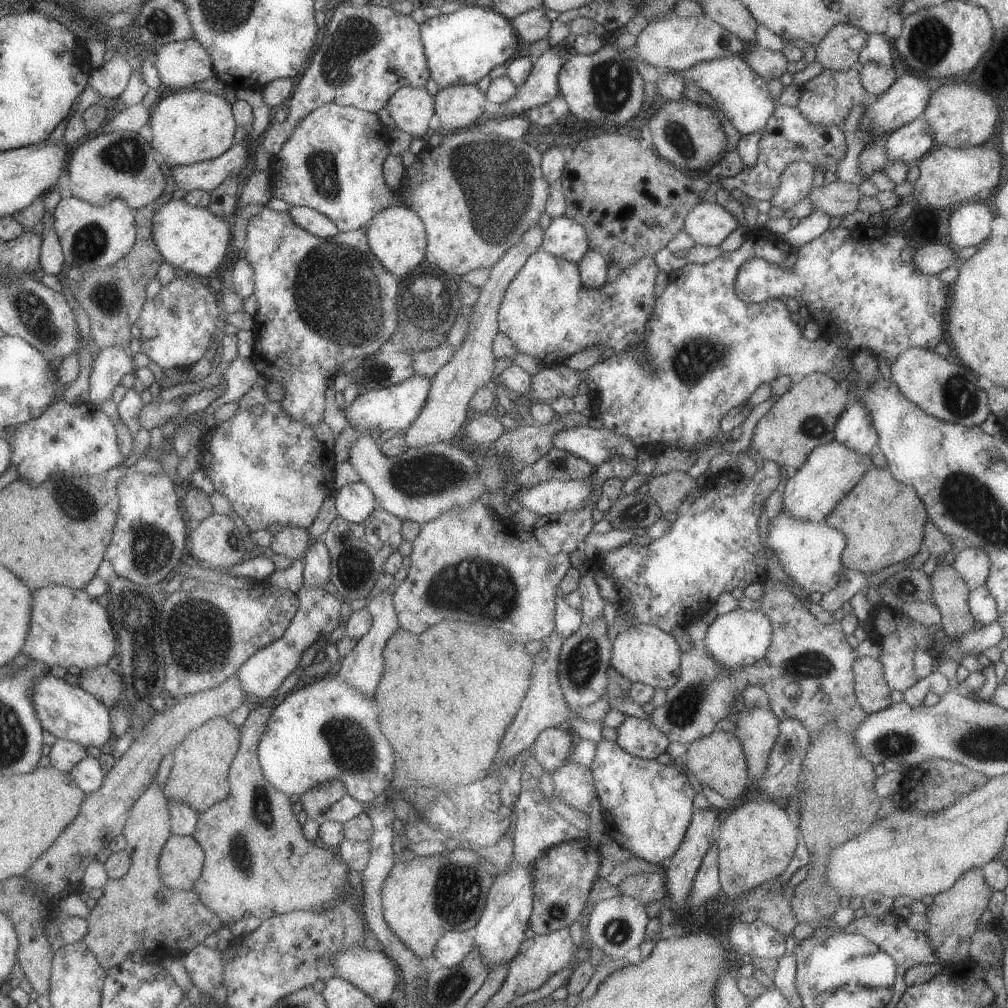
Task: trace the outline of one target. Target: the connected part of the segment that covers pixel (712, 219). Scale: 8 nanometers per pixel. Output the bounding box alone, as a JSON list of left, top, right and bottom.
[682,203,737,246]

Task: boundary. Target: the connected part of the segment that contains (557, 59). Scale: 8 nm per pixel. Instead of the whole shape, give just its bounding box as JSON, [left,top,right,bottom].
[484,46,561,116]

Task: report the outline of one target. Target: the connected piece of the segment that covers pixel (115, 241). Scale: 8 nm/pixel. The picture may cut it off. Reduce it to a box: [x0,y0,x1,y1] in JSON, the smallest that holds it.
[53,196,136,275]

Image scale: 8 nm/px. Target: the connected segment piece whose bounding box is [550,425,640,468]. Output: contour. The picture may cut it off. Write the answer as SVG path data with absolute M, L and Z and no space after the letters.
M579 425L578 428L563 428L550 438L551 446L565 450L591 466L601 466L609 456L619 456L624 460L636 458L640 450L628 441L603 426L594 429Z

